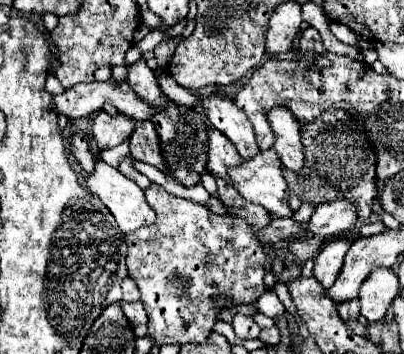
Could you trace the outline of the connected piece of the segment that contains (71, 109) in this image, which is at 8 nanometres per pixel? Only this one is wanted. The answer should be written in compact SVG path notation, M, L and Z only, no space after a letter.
M112 77L102 83L78 83L62 95L54 95L54 103L56 111L70 119L98 113L104 103L112 103L120 113L134 119L148 119L154 115L154 109L136 97L130 85L126 85L126 79L116 83Z

